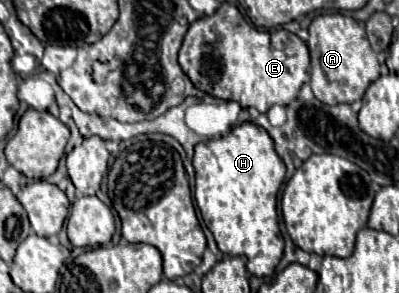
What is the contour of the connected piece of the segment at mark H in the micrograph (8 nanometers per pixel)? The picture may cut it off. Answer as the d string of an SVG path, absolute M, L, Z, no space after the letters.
M250 121L240 123L224 137L198 143L192 165L196 171L194 199L218 249L226 255L248 257L246 269L256 277L272 275L284 251L276 195L284 181L286 165L274 151L268 131Z

